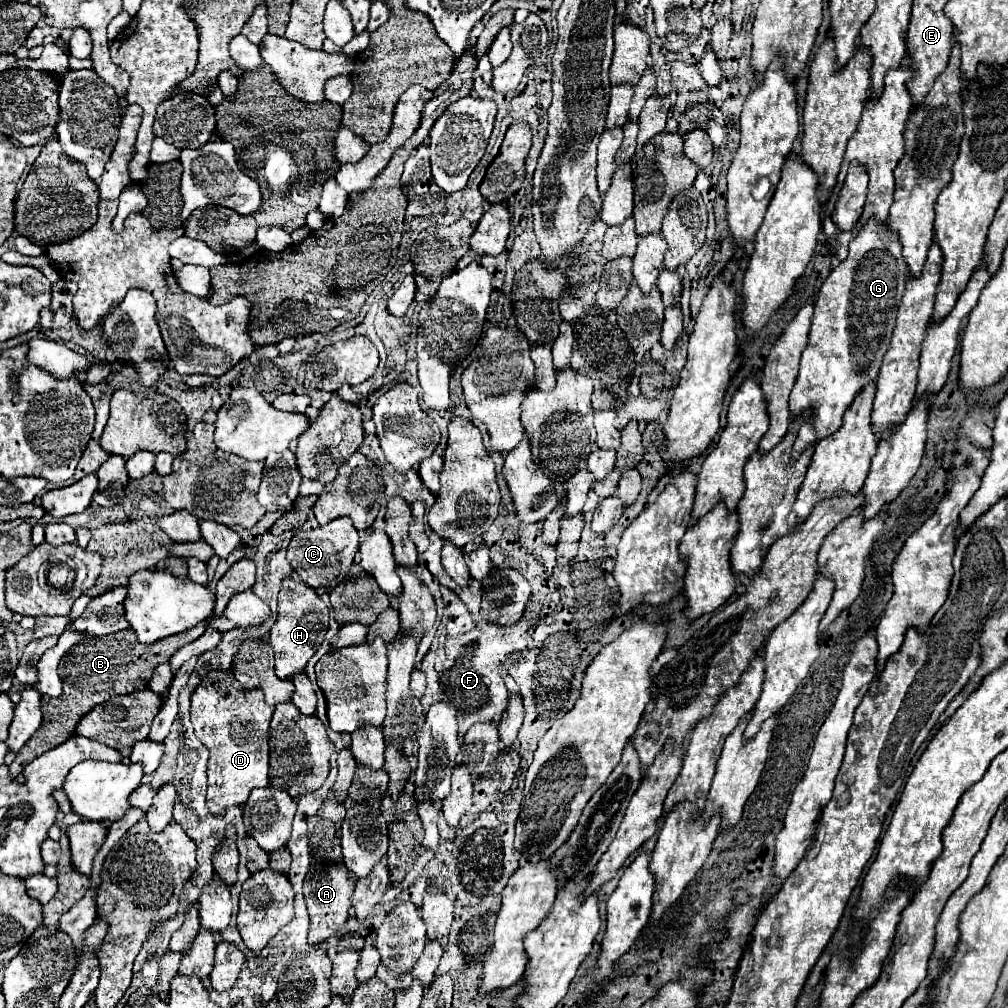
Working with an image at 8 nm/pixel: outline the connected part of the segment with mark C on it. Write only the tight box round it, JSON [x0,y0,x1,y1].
[288,516,358,588]

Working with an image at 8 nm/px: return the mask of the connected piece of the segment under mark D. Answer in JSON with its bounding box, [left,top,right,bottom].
[192,670,272,814]

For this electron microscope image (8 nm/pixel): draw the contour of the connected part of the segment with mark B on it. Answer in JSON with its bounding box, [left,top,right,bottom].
[10,624,206,778]

